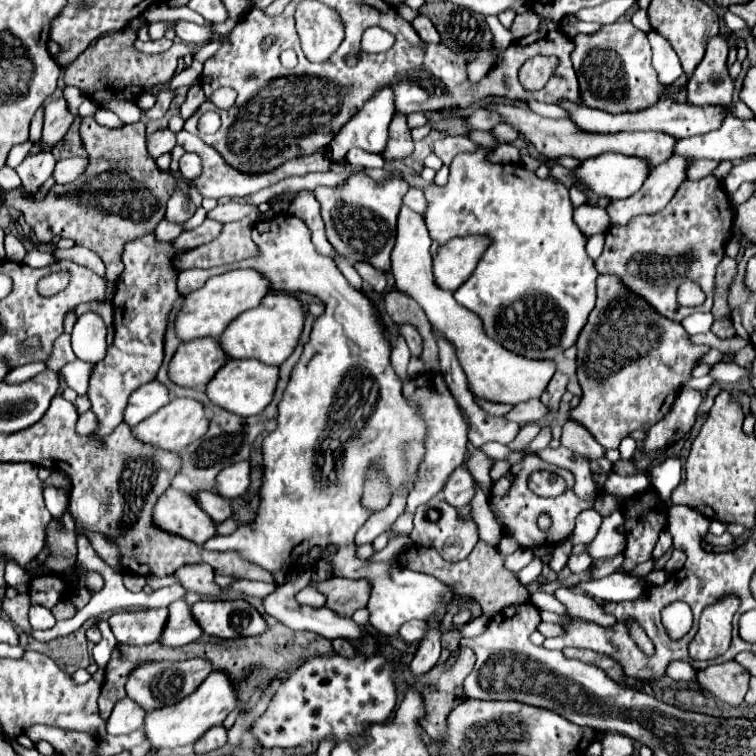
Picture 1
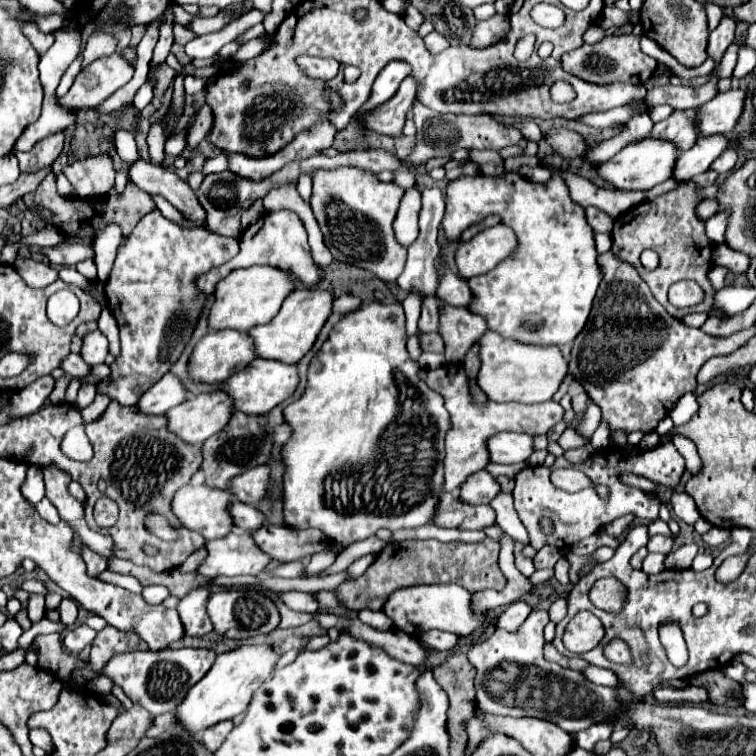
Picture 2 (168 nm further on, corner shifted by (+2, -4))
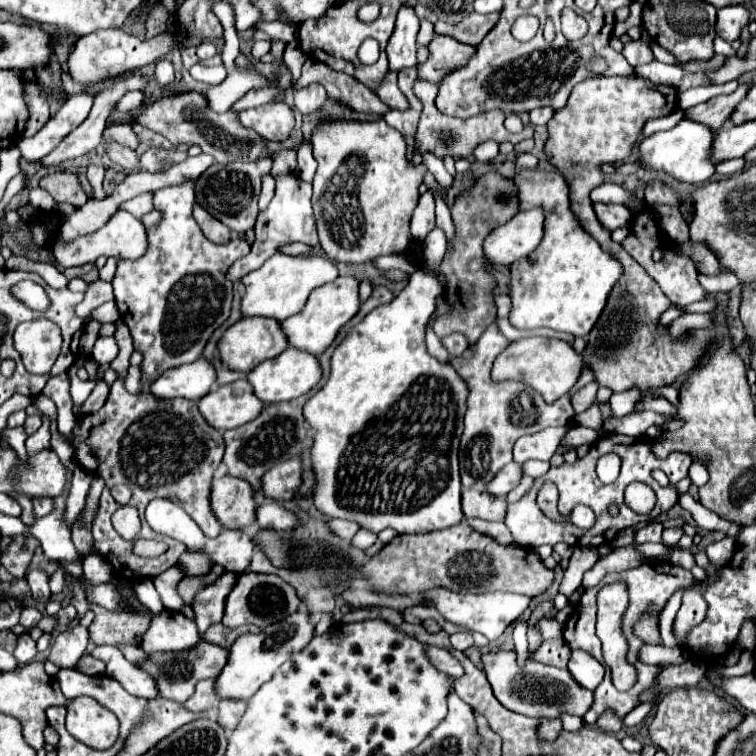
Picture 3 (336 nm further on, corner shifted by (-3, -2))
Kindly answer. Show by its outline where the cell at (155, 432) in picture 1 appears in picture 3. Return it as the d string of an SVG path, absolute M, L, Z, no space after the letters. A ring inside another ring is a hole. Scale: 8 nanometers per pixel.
M236 380L226 386L218 386L210 390L204 398L198 400L198 410L218 432L226 432L230 428L238 428L262 410L262 402L252 394L252 388L246 380Z

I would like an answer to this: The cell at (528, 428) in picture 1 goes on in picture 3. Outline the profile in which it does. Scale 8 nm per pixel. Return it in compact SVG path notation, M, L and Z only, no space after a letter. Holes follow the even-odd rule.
M572 426L560 440L560 446L572 446L578 448L582 444L592 444L596 440L596 432L592 428L584 428L584 426Z

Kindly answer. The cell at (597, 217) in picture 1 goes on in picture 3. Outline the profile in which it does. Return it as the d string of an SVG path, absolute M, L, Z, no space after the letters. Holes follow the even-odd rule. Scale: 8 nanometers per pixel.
M594 204L594 212L600 224L608 230L622 228L632 218L632 212L620 204Z

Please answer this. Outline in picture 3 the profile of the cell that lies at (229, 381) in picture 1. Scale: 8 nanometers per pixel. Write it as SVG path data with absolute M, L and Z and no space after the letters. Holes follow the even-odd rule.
M290 346L276 358L270 358L270 360L262 362L260 366L256 366L254 370L250 370L246 378L248 378L254 394L264 404L276 404L276 402L292 400L292 398L298 398L298 396L310 392L318 384L320 376L322 376L322 370L318 366L318 358L312 354L304 354L302 350L296 350Z

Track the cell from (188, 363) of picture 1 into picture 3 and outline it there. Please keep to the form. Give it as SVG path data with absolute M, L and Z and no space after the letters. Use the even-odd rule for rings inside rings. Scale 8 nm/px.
M240 318L218 340L220 360L230 370L236 370L236 372L248 372L248 370L252 370L252 366L258 366L260 362L278 356L286 348L288 348L288 342L280 330L280 324L272 318Z

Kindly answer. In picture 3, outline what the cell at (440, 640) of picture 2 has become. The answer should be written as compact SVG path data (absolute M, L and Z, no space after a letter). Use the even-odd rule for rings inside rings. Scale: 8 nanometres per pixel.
M460 632L460 634L452 634L452 636L450 636L450 642L452 642L452 646L454 646L456 650L462 650L462 652L474 644L472 636L470 636L470 634L466 634L466 632Z

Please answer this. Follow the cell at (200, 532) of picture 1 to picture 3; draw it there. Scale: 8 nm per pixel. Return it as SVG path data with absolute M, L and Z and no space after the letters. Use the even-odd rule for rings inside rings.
M214 478L210 486L210 508L216 520L228 530L242 530L254 524L254 490L240 478Z

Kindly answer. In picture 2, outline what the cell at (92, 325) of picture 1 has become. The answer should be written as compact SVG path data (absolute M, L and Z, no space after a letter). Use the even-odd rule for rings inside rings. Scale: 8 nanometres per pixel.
M95 330L89 332L83 340L83 348L81 348L81 356L87 364L95 366L95 364L103 364L107 358L107 338Z

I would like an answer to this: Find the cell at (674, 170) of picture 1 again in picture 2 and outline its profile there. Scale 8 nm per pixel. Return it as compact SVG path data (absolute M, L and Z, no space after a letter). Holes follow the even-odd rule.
M723 134L701 136L693 148L679 154L673 178L675 180L689 180L695 174L707 172L709 166L723 154L723 150L729 148L731 142L733 142L733 138L723 136Z

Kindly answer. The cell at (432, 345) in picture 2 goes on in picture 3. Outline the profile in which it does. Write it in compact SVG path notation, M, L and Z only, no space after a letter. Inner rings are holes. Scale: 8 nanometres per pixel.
M450 334L450 336L444 336L442 338L442 344L444 348L450 352L450 356L456 356L456 354L462 354L466 348L468 348L468 342L462 334Z

